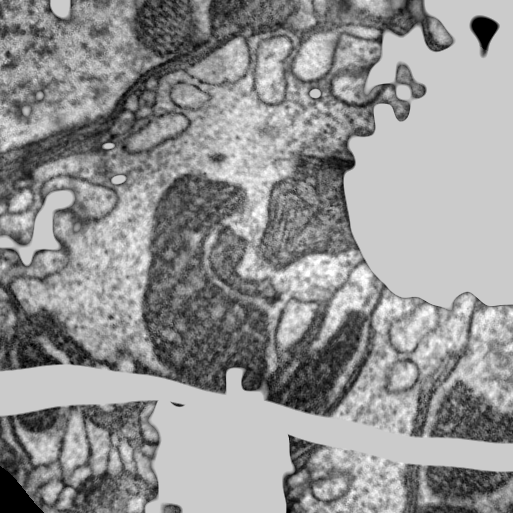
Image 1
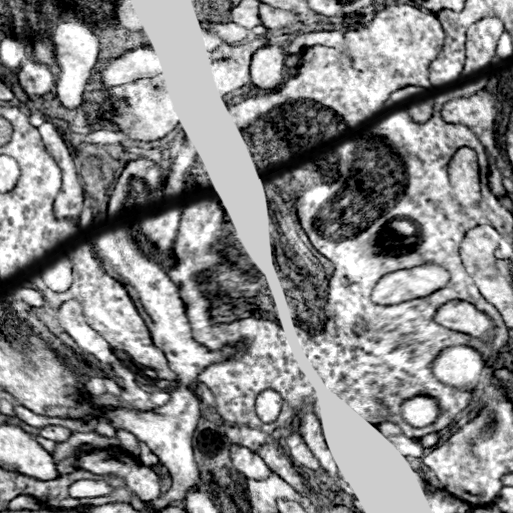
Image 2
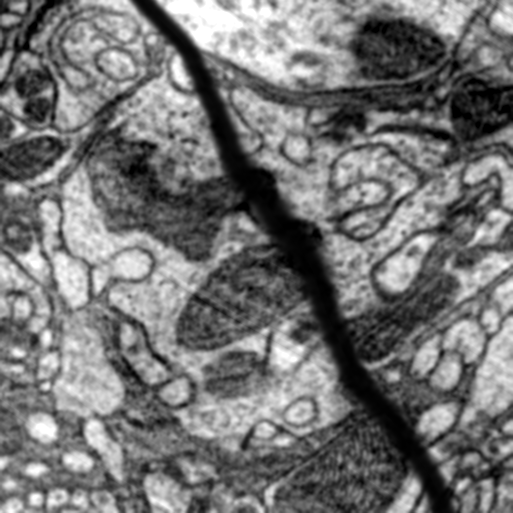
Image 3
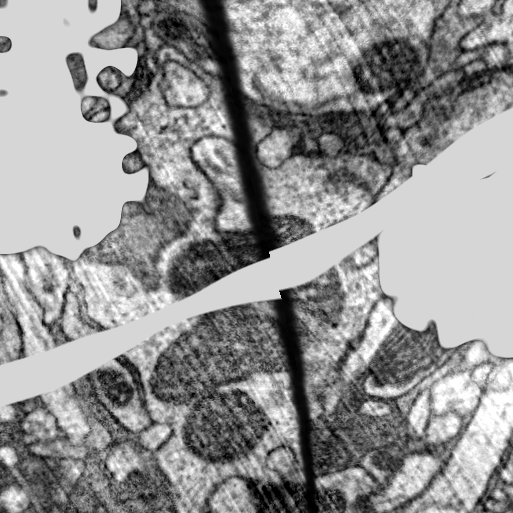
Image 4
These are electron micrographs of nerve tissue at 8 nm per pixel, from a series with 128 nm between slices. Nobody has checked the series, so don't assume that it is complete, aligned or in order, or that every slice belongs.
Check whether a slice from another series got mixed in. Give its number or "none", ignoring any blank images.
none

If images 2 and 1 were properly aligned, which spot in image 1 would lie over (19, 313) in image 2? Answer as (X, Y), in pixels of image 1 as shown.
(451, 384)

